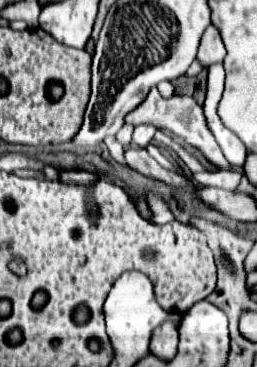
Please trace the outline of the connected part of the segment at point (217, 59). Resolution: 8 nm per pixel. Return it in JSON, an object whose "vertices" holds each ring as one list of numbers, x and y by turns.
{"vertices":[[208,27,202,35,202,41,200,41,200,49,198,49,198,61,208,67,212,63,222,63,226,55,226,49,224,49,224,43,220,41,220,35,216,33,216,27]]}

